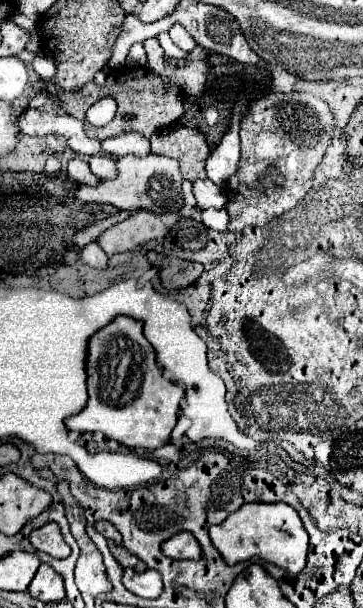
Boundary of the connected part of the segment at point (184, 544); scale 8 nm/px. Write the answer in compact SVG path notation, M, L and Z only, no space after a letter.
M178 532L166 542L162 542L162 552L168 558L176 558L176 560L198 560L202 556L200 546L190 532Z

